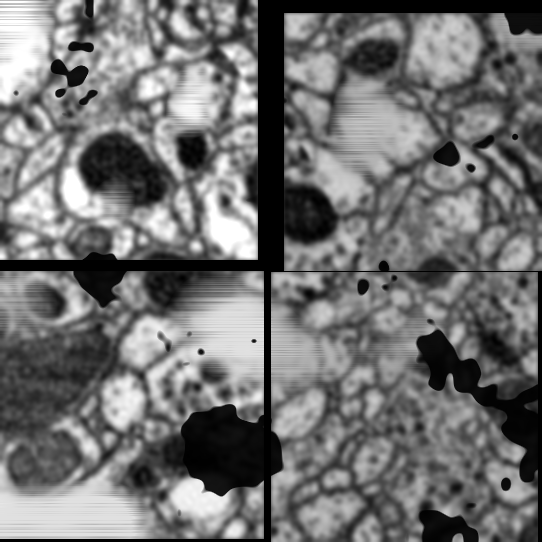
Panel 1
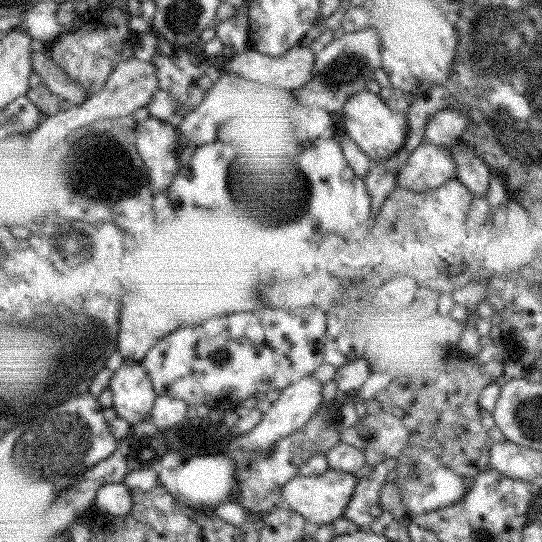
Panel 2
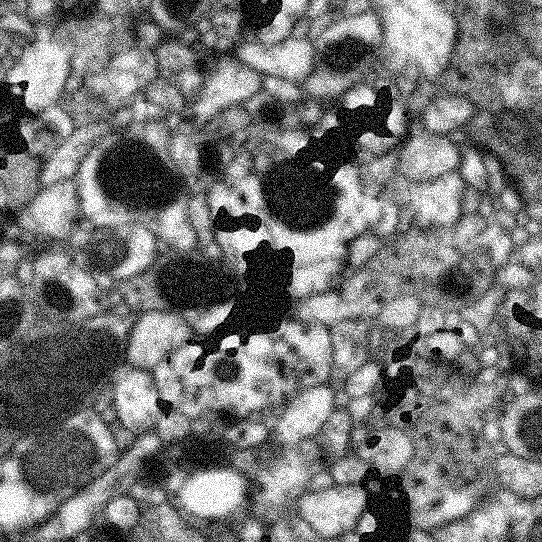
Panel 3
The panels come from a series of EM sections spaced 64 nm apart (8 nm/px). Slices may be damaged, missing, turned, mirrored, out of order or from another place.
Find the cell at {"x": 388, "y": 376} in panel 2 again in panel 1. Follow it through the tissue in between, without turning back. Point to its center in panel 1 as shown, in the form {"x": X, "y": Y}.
{"x": 390, "y": 365}

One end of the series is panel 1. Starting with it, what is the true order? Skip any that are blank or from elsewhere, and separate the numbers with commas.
1, 3, 2

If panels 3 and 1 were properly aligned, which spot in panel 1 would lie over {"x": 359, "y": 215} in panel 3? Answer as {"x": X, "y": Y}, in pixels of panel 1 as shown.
{"x": 343, "y": 203}

